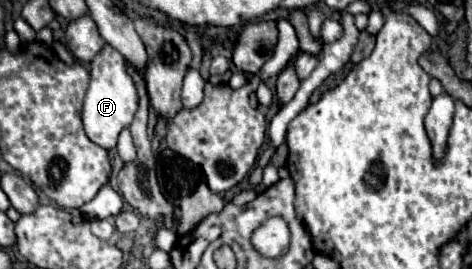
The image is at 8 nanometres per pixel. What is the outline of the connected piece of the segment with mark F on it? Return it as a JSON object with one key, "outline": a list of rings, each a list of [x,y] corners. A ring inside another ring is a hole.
{"outline":[[[106,44],[94,58],[92,58],[92,68],[90,68],[90,86],[86,92],[84,100],[84,110],[82,110],[82,122],[88,138],[106,148],[112,150],[116,148],[116,140],[122,128],[132,124],[134,112],[138,108],[138,94],[132,76],[126,72],[126,60],[120,52],[116,52],[110,44]]]}

